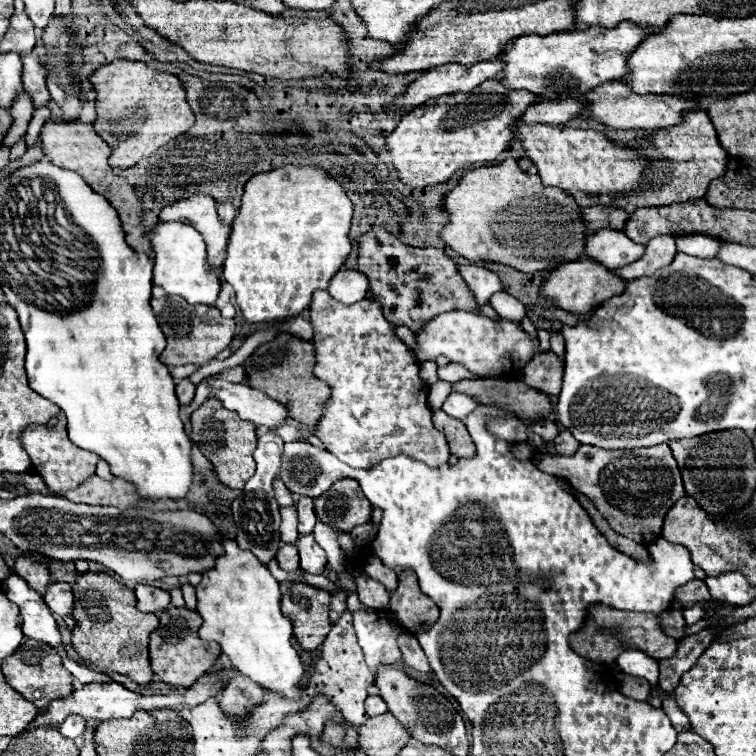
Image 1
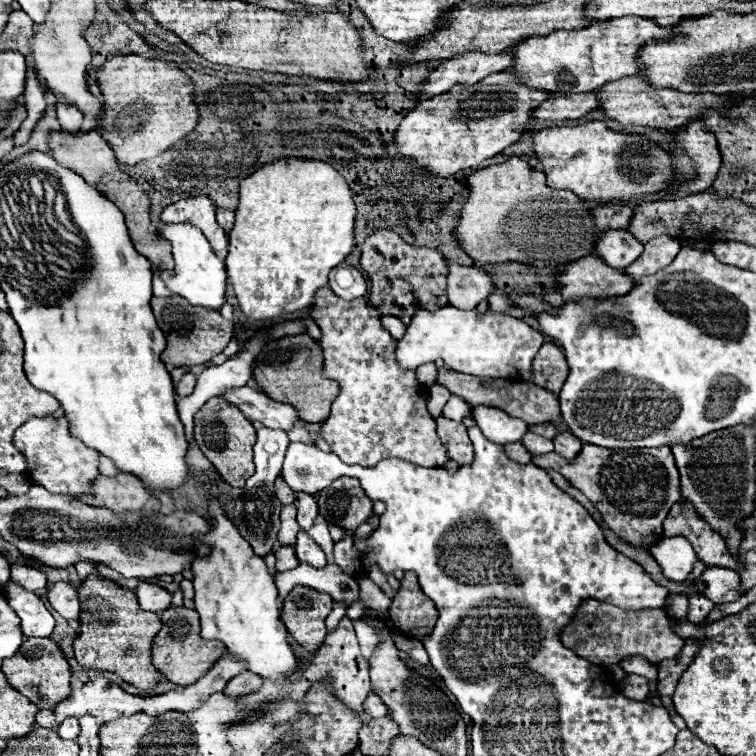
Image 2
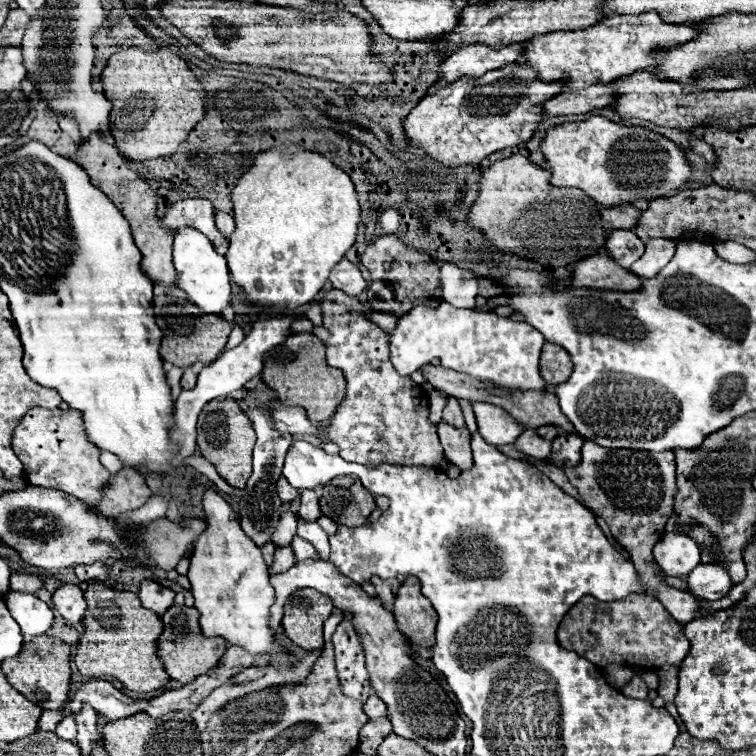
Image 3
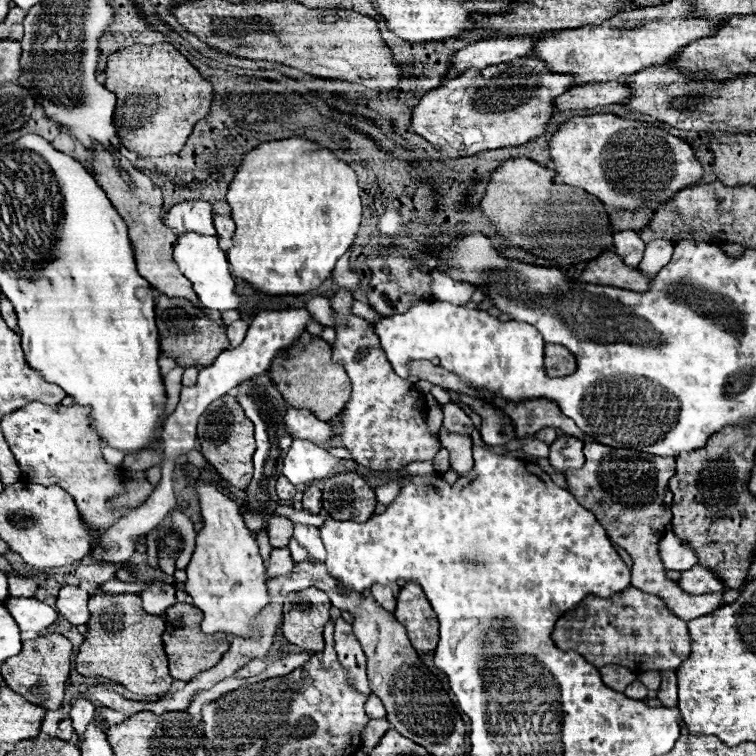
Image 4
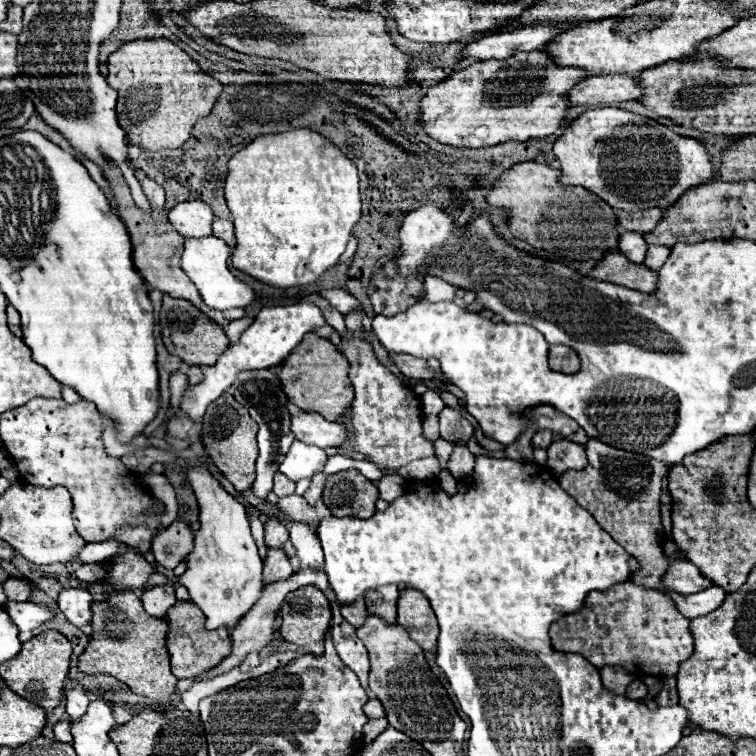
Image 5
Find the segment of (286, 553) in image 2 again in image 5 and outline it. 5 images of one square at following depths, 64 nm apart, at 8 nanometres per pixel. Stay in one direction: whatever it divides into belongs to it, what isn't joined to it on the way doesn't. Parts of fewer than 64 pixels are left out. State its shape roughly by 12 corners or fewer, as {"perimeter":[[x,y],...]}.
{"perimeter":[[268,550],[262,584],[292,576],[284,550]]}

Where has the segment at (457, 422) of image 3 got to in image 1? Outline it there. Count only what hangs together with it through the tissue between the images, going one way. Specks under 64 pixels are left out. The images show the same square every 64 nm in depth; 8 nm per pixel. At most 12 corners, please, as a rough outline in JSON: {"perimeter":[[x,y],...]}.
{"perimeter":[[452,392],[444,402],[450,418],[464,420],[476,406],[476,400]]}

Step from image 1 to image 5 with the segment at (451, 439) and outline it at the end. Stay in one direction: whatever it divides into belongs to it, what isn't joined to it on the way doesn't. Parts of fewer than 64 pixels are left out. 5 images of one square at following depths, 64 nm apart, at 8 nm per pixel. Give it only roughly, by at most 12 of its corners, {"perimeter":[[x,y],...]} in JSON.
{"perimeter":[[458,442],[448,472],[462,480],[474,470],[474,454]]}

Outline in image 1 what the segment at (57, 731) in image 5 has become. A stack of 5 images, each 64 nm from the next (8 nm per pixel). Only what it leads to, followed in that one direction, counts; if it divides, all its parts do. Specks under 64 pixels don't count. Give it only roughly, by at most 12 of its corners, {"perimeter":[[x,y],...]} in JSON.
{"perimeter":[[80,716],[66,718],[58,730],[64,738],[84,734],[84,720]]}

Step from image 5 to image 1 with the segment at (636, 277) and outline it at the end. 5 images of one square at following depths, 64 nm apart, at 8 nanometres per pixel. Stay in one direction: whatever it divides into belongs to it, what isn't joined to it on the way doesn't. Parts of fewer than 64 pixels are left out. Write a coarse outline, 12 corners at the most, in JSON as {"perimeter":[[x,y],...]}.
{"perimeter":[[594,260],[554,270],[540,288],[558,308],[586,314],[626,290]]}

